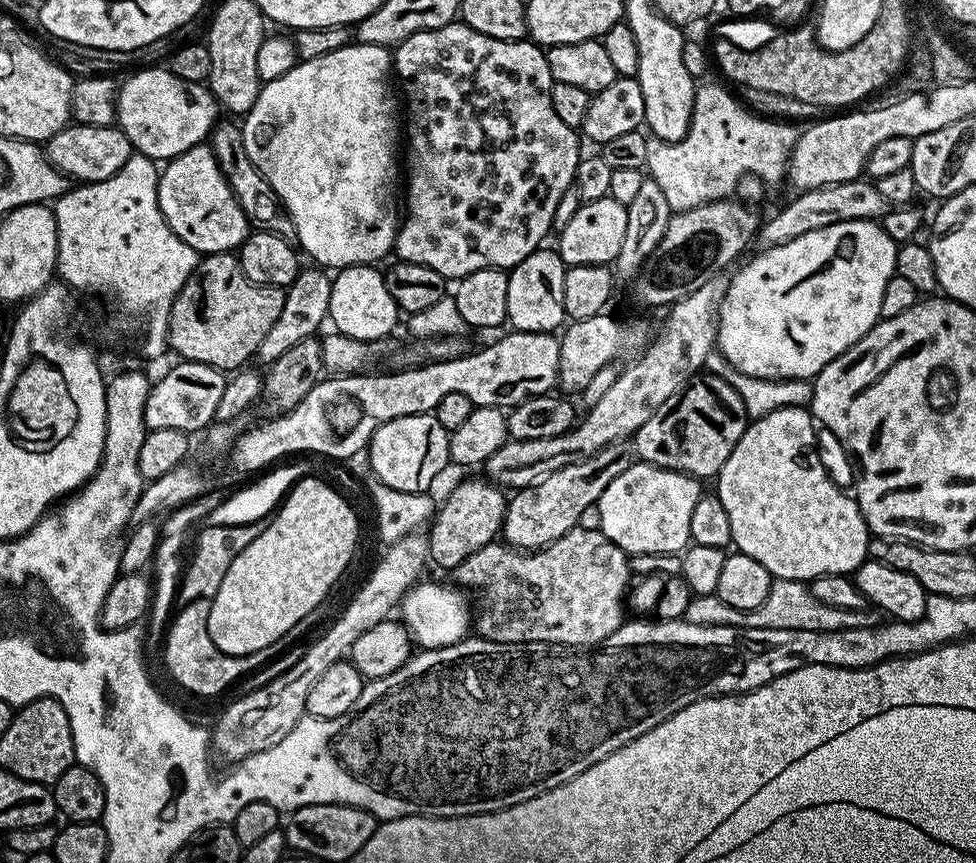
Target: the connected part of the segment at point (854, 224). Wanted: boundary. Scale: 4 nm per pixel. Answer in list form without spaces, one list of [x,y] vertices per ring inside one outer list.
[[[851,220],[838,222],[834,226],[822,226],[822,230],[810,230],[810,234],[802,234],[802,238],[794,238],[785,244],[760,250],[760,253],[749,264],[741,263],[740,273],[728,280],[728,288],[720,304],[718,351],[742,374],[750,374],[754,378],[767,380],[814,378],[830,361],[838,358],[846,349],[862,339],[880,320],[882,294],[886,290],[886,282],[890,282],[890,278],[896,275],[897,247],[896,241],[890,238],[890,234],[886,234],[883,223],[874,220]]]

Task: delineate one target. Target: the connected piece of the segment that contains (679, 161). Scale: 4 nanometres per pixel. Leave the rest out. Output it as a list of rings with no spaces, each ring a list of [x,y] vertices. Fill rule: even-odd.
[[[701,83],[696,90],[691,125],[687,134],[678,143],[668,143],[649,137],[646,146],[645,169],[649,177],[664,190],[669,208],[673,213],[696,209],[710,201],[729,199],[736,193],[738,180],[745,175],[756,175],[768,186],[787,177],[788,160],[797,142],[799,129],[791,123],[759,116],[744,107],[720,84]]]

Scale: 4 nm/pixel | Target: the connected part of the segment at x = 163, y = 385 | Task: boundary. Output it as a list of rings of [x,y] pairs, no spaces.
[[[180,360],[148,389],[144,426],[148,430],[182,430],[195,434],[199,428],[207,429],[216,420],[218,401],[222,398],[225,373],[219,368],[194,362]]]

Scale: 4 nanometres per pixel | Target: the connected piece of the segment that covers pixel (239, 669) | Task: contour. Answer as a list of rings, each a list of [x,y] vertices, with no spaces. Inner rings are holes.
[[[199,600],[183,605],[179,609],[181,612],[173,618],[172,625],[168,628],[168,637],[164,640],[164,660],[168,663],[169,674],[186,691],[197,692],[200,696],[216,696],[239,676],[244,676],[247,672],[255,673],[260,668],[256,663],[260,656],[231,656],[214,646],[208,629],[211,605],[211,600]]]

